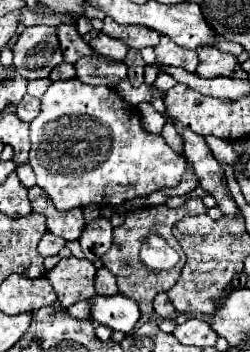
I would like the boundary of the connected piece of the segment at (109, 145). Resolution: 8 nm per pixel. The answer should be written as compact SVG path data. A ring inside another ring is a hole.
M68 79L68 81L56 81L48 87L48 91L44 93L42 97L42 109L40 109L40 115L30 123L30 137L32 137L32 149L30 149L30 167L34 169L36 173L36 179L38 179L38 187L46 193L46 197L54 203L54 207L58 211L70 211L70 209L84 209L88 205L96 205L96 207L116 207L116 205L122 205L134 197L146 197L158 189L164 189L164 187L176 187L180 183L180 177L186 169L186 163L184 163L184 157L176 151L172 151L168 147L168 143L162 139L162 135L154 135L154 133L148 133L144 131L144 127L140 125L140 119L138 119L138 109L136 107L130 107L126 101L122 101L118 97L118 93L114 93L114 89L110 87L94 87L94 85L84 85L82 81L78 79Z

